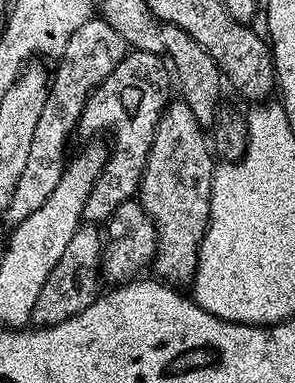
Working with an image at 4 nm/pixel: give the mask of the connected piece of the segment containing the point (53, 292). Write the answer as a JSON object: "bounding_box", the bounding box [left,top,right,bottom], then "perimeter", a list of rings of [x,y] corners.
{"bounding_box":[31,225,102,327],"perimeter":[[[82,225],[70,237],[70,245],[66,245],[62,257],[58,257],[58,265],[50,269],[50,277],[46,277],[46,285],[42,285],[42,293],[38,293],[38,301],[34,301],[31,322],[36,327],[53,327],[86,309],[101,294],[102,231],[96,225]]]}

